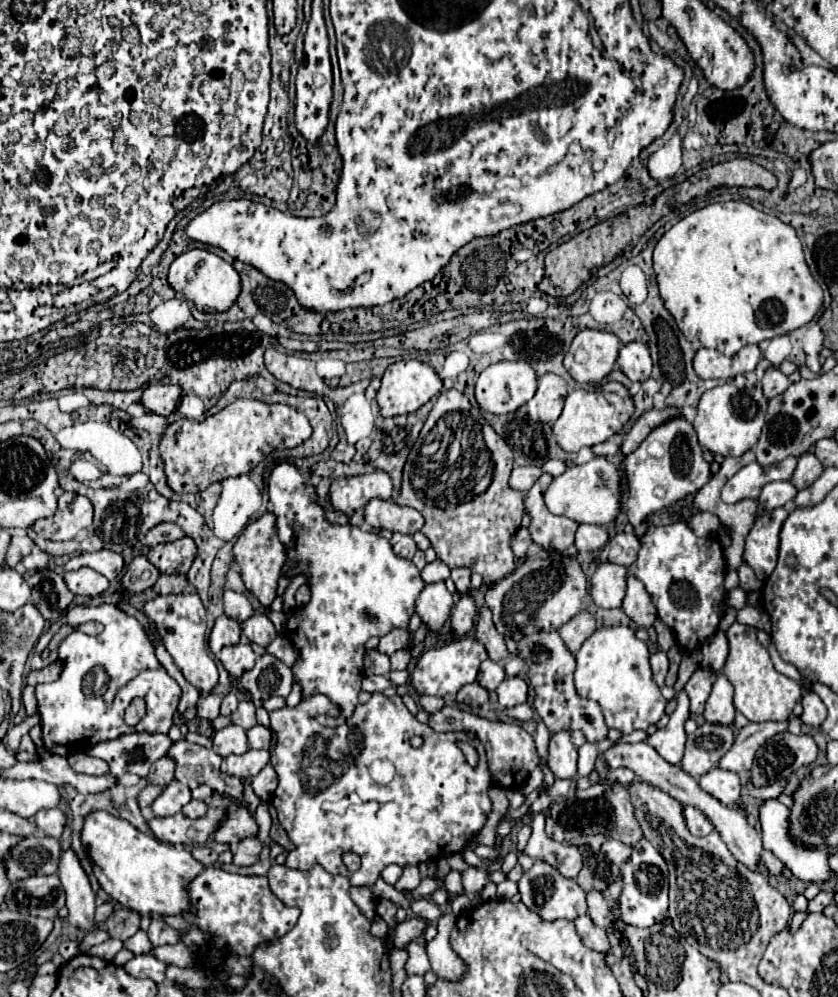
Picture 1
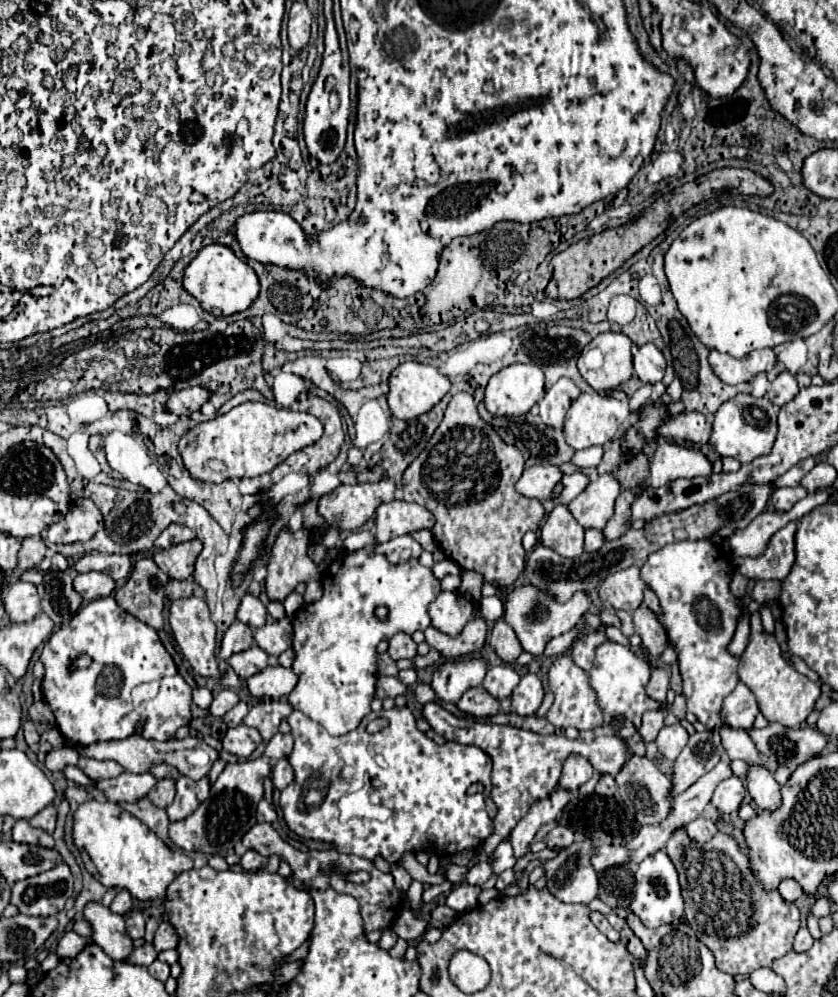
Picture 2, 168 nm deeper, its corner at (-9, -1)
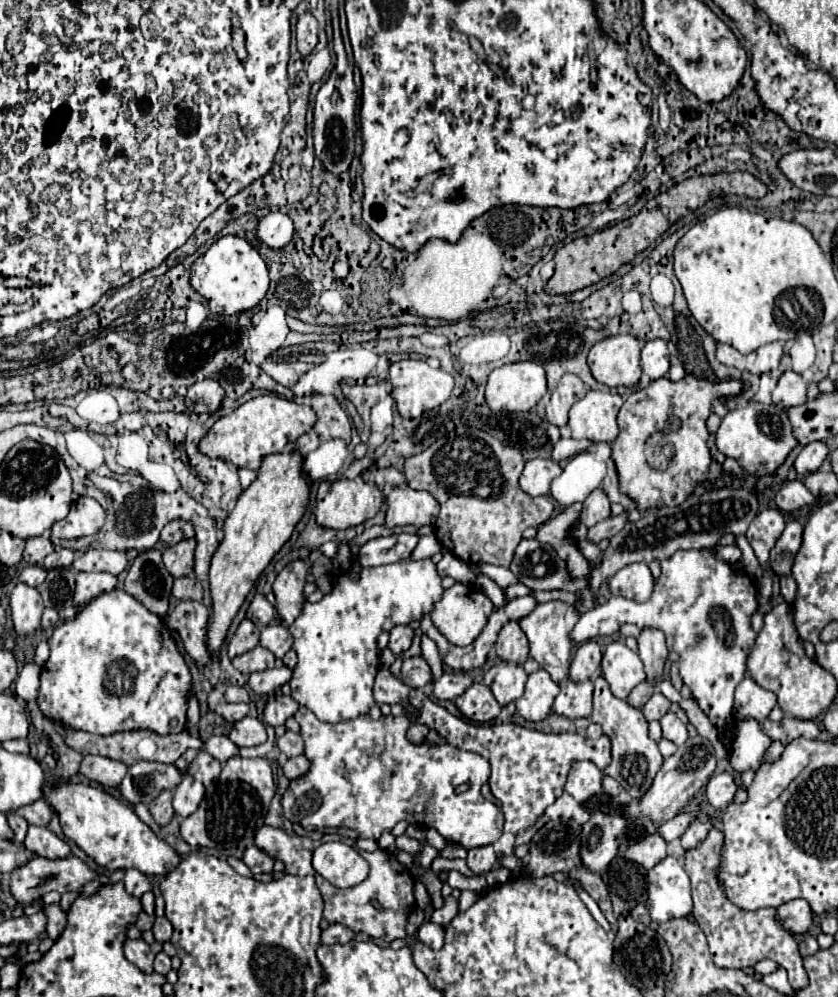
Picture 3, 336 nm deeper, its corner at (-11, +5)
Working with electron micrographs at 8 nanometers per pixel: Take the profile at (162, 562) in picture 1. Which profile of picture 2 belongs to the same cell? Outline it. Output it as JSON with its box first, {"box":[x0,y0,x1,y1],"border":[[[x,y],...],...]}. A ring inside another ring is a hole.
{"box":[155,540,203,580],"border":[[[189,540],[185,544],[175,544],[167,550],[161,550],[155,554],[155,562],[157,566],[169,574],[169,578],[175,578],[175,580],[185,580],[193,574],[195,570],[195,560],[201,552],[203,544],[201,540]]]}

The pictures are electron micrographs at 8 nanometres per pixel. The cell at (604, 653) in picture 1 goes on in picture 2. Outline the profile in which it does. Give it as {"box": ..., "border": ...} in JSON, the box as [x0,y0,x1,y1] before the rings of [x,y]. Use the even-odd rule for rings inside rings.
{"box":[589,640,667,728],"border":[[[605,640],[597,648],[593,666],[589,670],[589,686],[597,694],[597,704],[601,706],[603,714],[611,720],[611,724],[615,728],[621,726],[621,716],[627,718],[635,728],[641,728],[641,718],[645,712],[667,706],[667,702],[659,702],[659,700],[653,700],[651,696],[647,696],[645,688],[649,682],[649,674],[651,674],[649,662],[643,660],[643,656],[635,654],[629,646],[617,644],[613,640]]]}

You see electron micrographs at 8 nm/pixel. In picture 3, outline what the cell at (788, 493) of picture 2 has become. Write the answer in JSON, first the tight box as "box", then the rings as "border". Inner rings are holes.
{"box":[775,480,817,512],"border":[[[791,480],[781,486],[781,490],[775,494],[775,504],[781,512],[793,512],[803,506],[813,504],[817,498],[805,488],[801,480]]]}

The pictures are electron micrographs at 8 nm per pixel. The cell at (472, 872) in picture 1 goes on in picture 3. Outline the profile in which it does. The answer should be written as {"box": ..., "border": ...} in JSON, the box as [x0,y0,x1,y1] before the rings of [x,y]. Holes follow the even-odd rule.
{"box":[467,844,497,874],"border":[[[491,844],[479,846],[479,848],[471,848],[469,854],[467,854],[467,866],[471,868],[473,874],[485,874],[495,864],[497,864],[497,854],[495,854]]]}

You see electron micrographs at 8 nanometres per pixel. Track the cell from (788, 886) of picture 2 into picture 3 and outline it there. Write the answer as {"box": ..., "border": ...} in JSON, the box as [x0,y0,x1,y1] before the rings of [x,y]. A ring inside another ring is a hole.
{"box":[777,900,813,936],"border":[[[791,900],[777,908],[777,916],[781,926],[793,936],[805,934],[813,922],[813,912],[805,900]]]}

